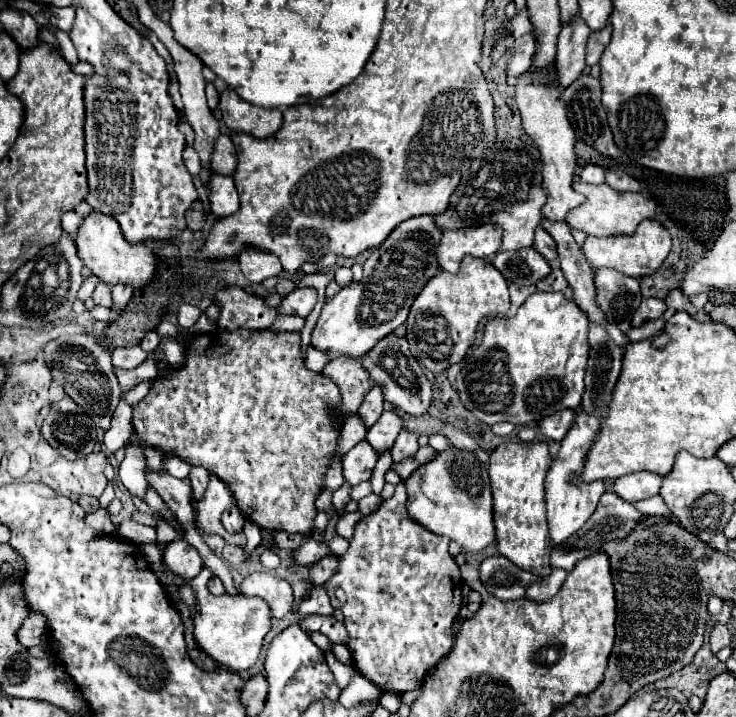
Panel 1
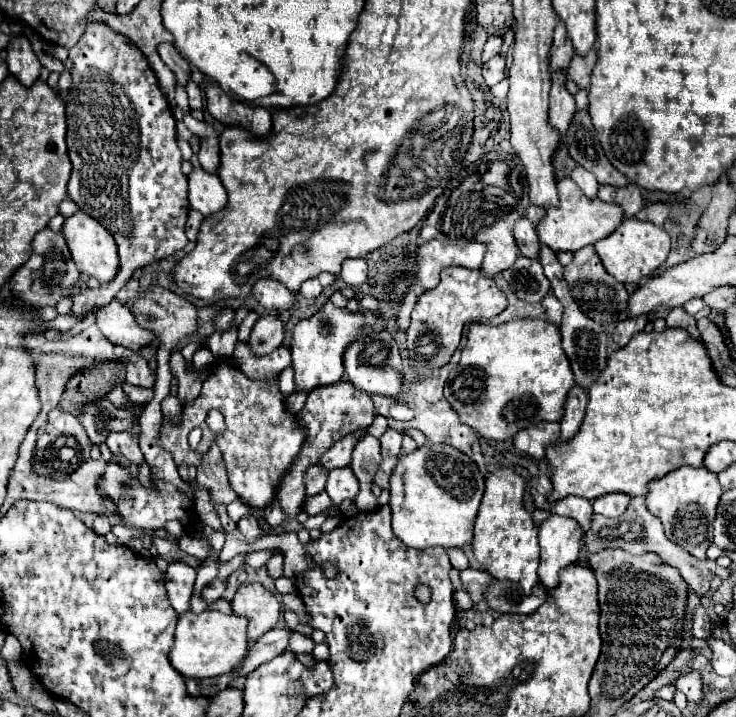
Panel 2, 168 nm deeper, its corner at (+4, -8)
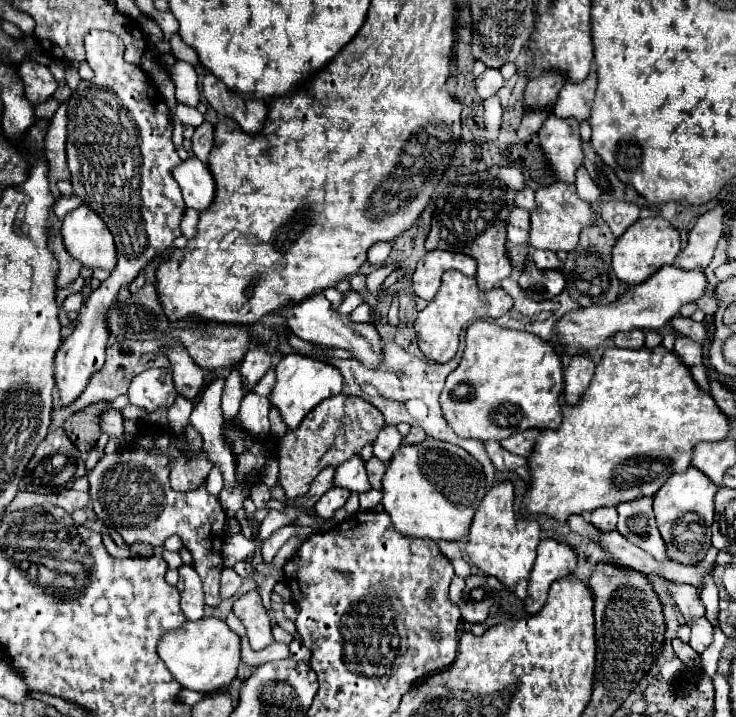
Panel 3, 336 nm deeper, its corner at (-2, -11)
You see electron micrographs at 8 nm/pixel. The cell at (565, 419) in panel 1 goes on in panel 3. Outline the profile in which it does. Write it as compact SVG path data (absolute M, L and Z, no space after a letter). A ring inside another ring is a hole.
M527 429L519 435L511 435L511 439L503 439L501 445L515 453L515 455L523 455L523 457L531 457L533 449L535 449L535 443L537 443L537 437L539 437L539 429Z

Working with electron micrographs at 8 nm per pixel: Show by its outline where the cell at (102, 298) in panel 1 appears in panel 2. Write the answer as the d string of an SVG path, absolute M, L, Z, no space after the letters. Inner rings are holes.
M117 300L97 314L97 326L113 344L121 344L131 350L151 346L155 340L153 332L137 326L129 308Z

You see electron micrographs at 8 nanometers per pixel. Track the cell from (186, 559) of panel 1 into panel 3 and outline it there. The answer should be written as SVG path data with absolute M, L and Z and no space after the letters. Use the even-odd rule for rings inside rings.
M183 565L179 569L179 583L177 589L181 593L181 609L183 615L189 621L201 619L203 617L203 587L201 587L201 579L197 575L197 571L193 569L193 565Z

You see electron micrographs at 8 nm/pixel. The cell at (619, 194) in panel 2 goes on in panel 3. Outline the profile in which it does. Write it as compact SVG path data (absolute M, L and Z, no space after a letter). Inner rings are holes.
M605 201L601 203L601 217L611 227L613 235L619 237L631 223L639 219L639 207L627 201Z

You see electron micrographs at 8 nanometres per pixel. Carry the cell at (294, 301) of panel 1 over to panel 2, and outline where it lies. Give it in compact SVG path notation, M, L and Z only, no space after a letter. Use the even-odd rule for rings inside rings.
M279 316L259 318L255 322L255 326L251 330L251 338L249 338L251 354L265 356L265 354L273 352L275 348L279 348L283 342L283 330L285 330L285 324L281 322Z

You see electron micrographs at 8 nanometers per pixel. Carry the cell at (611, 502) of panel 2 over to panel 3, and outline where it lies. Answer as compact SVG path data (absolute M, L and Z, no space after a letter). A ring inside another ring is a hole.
M601 507L601 509L591 511L587 519L589 519L597 529L601 529L601 531L611 531L611 529L615 529L615 523L617 523L617 509L615 509L615 507Z

